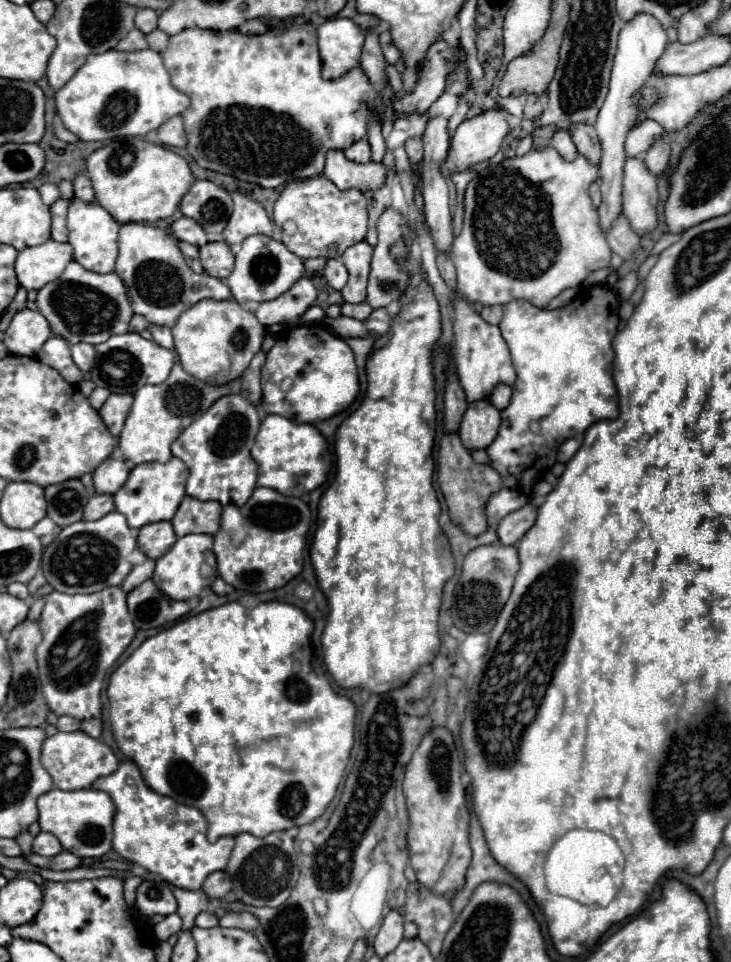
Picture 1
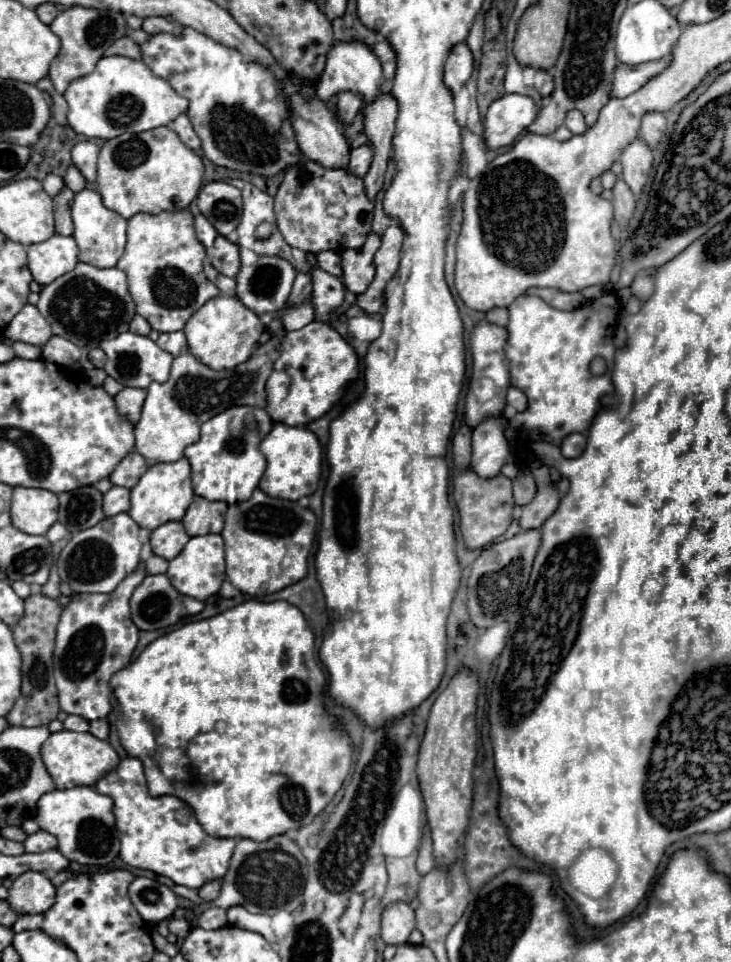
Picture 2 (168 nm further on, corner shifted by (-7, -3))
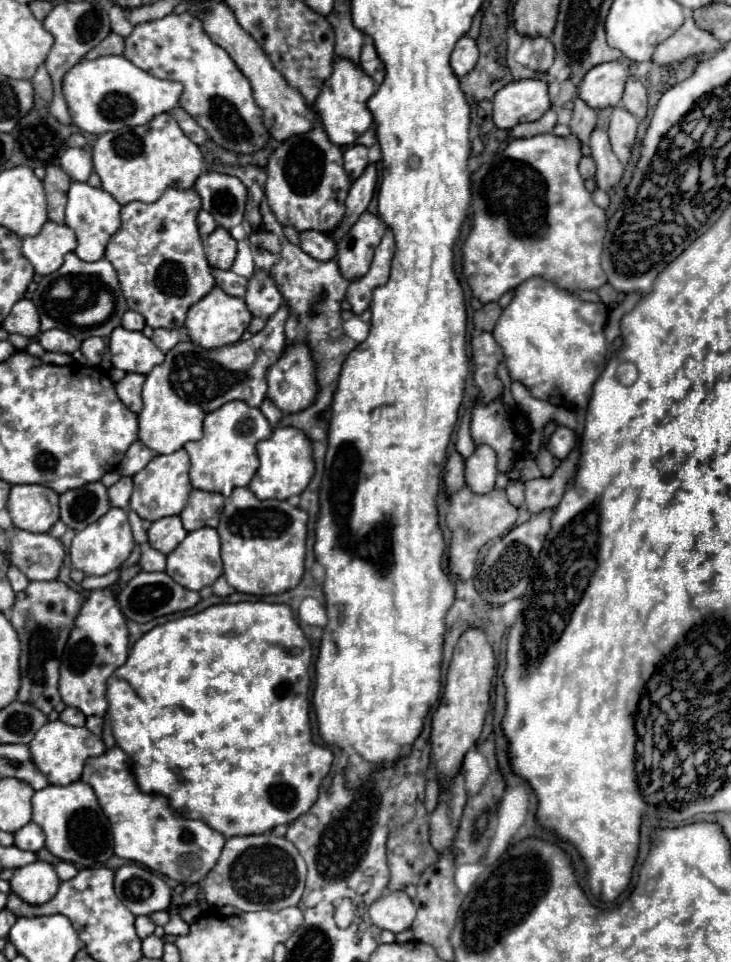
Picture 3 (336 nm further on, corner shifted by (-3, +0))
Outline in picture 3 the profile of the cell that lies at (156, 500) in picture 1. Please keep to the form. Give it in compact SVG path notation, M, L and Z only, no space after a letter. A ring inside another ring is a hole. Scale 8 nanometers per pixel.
M181 448L173 454L159 454L155 456L155 460L151 460L151 464L147 464L147 468L143 468L143 472L133 476L133 496L129 502L129 508L135 510L143 520L159 520L165 516L175 516L181 514L181 510L187 504L189 492L193 490L191 482L189 482L189 456L187 452Z

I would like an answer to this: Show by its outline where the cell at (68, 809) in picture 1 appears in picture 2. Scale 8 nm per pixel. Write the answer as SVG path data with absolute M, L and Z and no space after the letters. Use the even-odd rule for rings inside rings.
M73 787L45 793L35 809L39 827L59 839L59 851L81 865L109 865L119 855L119 835L115 829L113 799L97 793L93 787Z

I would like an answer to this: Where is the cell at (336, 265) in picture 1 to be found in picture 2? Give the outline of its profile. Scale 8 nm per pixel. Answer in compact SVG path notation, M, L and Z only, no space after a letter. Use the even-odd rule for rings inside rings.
M323 251L317 255L317 261L319 261L319 267L335 277L343 277L343 271L341 271L341 257L335 253L335 251Z

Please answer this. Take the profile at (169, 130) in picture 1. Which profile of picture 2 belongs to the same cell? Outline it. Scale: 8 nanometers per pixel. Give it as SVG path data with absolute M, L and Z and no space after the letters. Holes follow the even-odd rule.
M179 115L169 127L179 135L179 139L181 139L189 149L199 149L199 137L197 137L197 133L193 131L193 125L191 125L191 121L189 121L187 115Z

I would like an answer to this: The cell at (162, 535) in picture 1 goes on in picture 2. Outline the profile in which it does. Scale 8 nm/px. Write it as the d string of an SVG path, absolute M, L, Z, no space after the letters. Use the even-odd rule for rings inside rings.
M179 521L165 523L165 525L157 527L151 533L151 549L153 549L153 553L167 559L167 561L177 557L187 541L189 541L189 535L185 533L183 523L179 523Z

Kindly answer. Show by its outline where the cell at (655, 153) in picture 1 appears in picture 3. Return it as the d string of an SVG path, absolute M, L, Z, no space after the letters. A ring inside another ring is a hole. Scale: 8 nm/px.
M629 76L629 80L625 82L625 92L623 92L623 98L621 98L621 106L627 108L629 112L633 112L639 118L643 118L647 114L647 90L633 76Z

